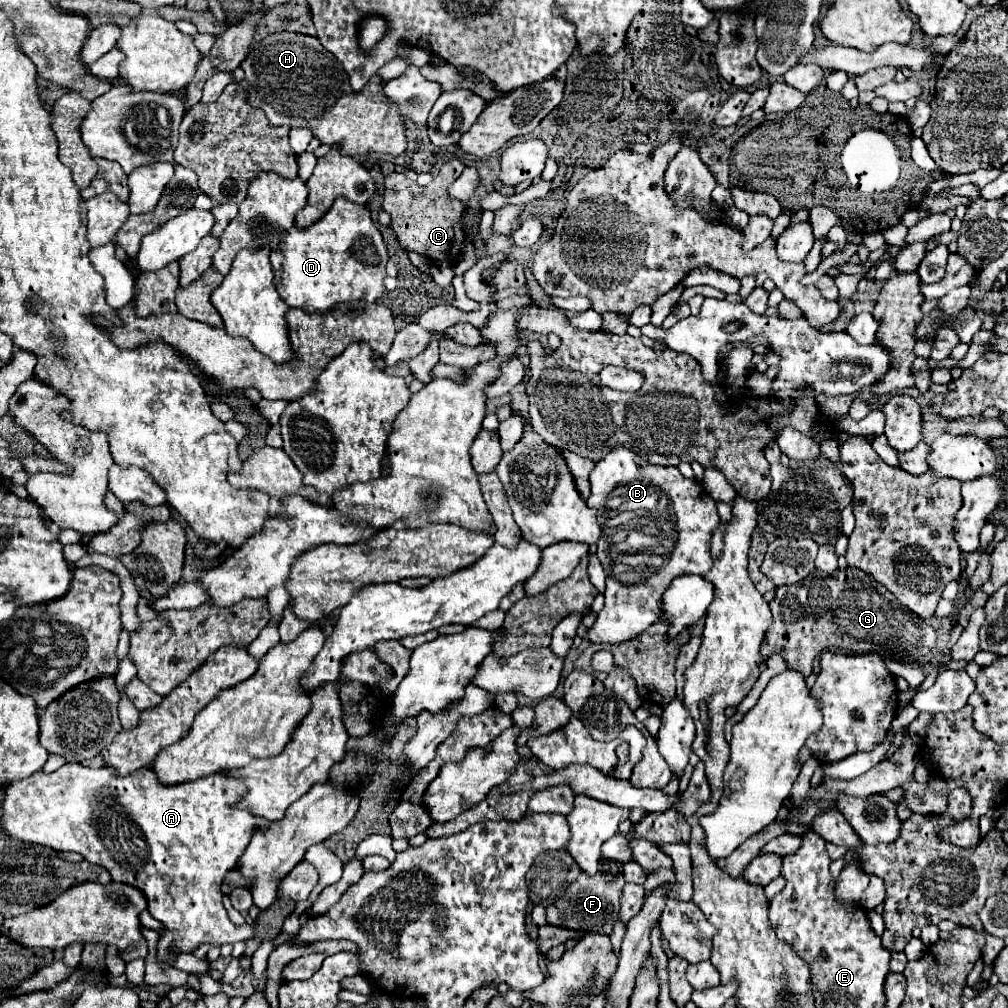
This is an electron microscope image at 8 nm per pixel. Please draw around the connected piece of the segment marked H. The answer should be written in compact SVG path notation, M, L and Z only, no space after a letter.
M291 31L271 33L251 47L249 55L241 63L241 69L245 71L245 81L249 85L249 103L253 107L263 109L271 125L307 127L321 143L339 145L343 149L343 155L351 157L365 155L369 151L401 155L407 149L405 123L403 119L397 119L397 107L391 105L389 99L383 95L383 79L379 75L373 75L371 81L359 93L353 91L347 71L343 69L339 59L335 59L335 55L331 55L319 43L317 37Z

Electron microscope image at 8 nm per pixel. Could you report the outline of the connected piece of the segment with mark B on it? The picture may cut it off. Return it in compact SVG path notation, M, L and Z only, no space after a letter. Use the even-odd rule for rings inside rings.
M615 447L609 451L607 457L603 457L595 469L591 471L591 495L587 499L589 507L595 507L599 513L599 525L601 525L601 537L597 541L597 557L601 559L605 571L607 571L607 587L605 587L605 607L597 615L595 625L589 629L591 643L621 643L637 637L641 631L645 631L651 623L659 621L663 609L661 599L667 591L669 583L683 575L683 573L697 573L707 575L707 571L713 565L709 543L713 537L713 531L719 527L721 519L717 515L715 501L709 497L709 493L699 485L695 479L685 479L677 467L659 467L645 459L641 459L637 453L625 447ZM619 521L629 521L627 527L619 527ZM647 525L657 525L663 535L647 535L641 529Z

